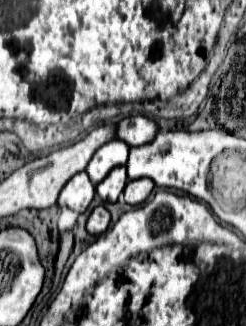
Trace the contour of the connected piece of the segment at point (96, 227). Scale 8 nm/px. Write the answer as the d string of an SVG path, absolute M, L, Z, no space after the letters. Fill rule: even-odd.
M97 206L87 220L87 232L93 236L101 236L109 228L109 220L111 220L111 216L105 210L105 206Z

